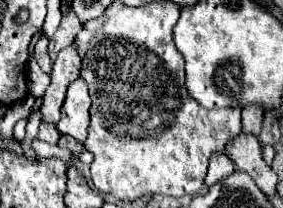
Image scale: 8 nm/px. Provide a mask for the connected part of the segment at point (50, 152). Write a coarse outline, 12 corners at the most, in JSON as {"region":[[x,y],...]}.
{"region":[[34,138],[30,142],[38,156],[42,158],[60,158],[66,160],[68,166],[70,154],[60,146],[52,146],[48,142]]}

